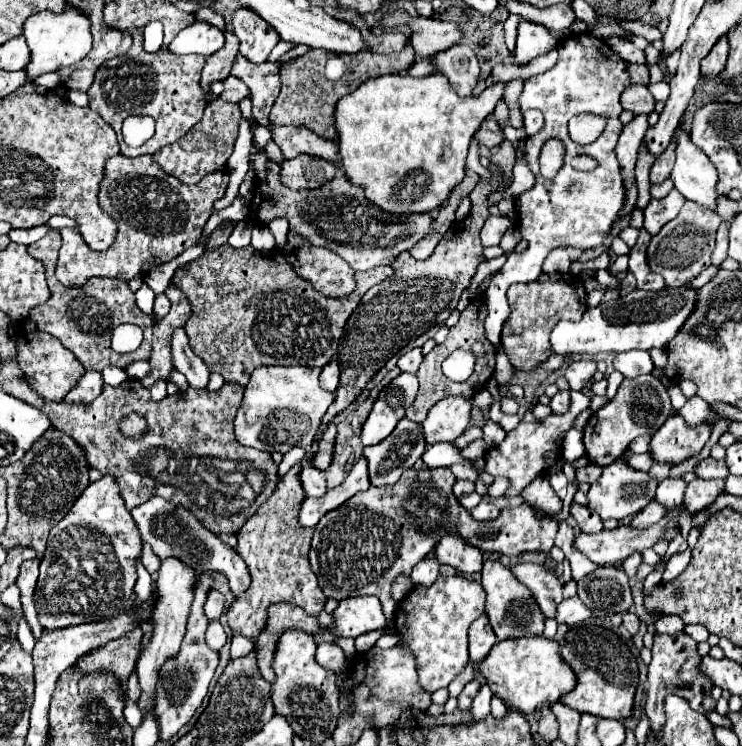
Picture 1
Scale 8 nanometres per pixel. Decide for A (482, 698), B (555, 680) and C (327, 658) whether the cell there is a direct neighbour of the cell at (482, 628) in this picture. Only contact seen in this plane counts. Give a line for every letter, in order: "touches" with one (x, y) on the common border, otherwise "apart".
A: apart
B: touches (488, 653)
C: apart

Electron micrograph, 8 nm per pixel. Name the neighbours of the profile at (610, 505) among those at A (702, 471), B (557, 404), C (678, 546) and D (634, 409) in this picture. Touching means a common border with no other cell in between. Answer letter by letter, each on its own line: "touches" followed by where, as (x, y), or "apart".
A: apart
B: apart
C: apart
D: touches (612, 462)

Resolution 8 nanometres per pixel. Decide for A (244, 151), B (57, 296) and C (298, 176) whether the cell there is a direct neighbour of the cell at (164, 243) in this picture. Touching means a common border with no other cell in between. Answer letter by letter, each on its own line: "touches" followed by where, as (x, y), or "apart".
A: touches (226, 190)
B: touches (88, 279)
C: apart

